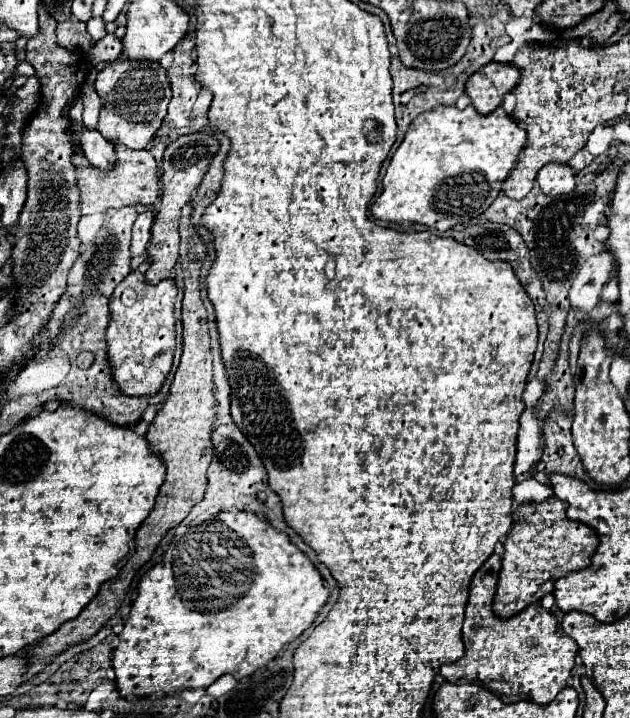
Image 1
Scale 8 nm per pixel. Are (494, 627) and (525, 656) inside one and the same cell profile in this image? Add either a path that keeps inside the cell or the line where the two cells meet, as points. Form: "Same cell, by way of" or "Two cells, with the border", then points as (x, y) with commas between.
Same cell, by way of (514, 640), (518, 650)

